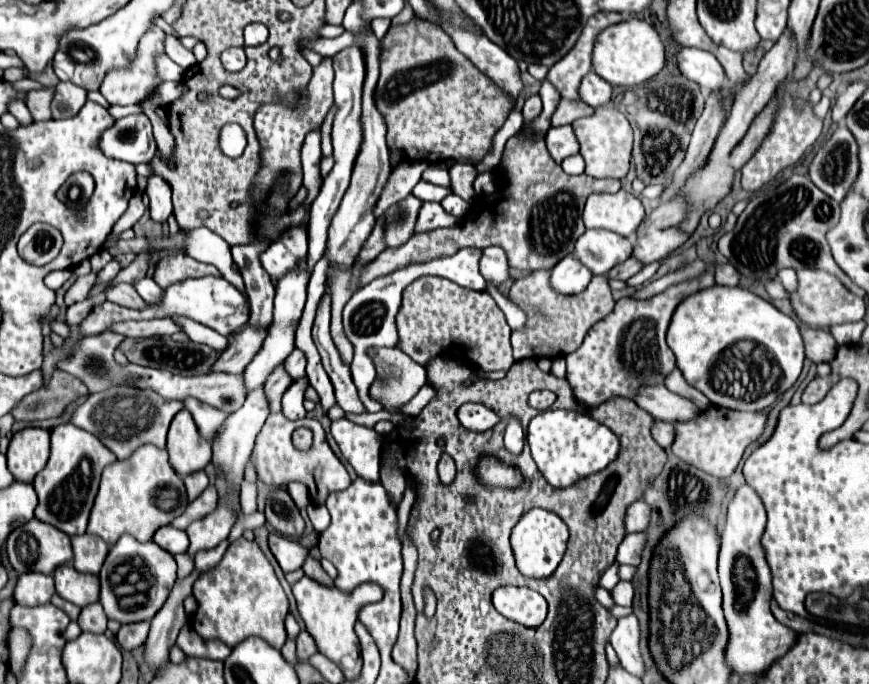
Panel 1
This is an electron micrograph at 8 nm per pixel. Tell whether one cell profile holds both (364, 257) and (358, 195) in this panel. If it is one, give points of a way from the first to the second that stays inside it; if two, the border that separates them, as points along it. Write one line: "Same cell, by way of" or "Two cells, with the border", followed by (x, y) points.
Two cells, with the border (354, 265), (356, 256), (360, 253), (360, 250), (363, 248), (364, 242), (369, 238), (369, 235), (372, 233), (374, 226), (378, 223), (378, 220)

